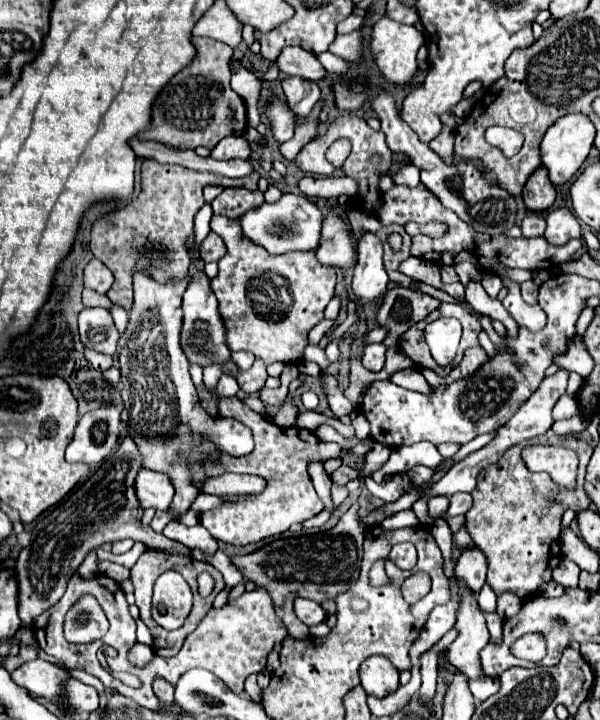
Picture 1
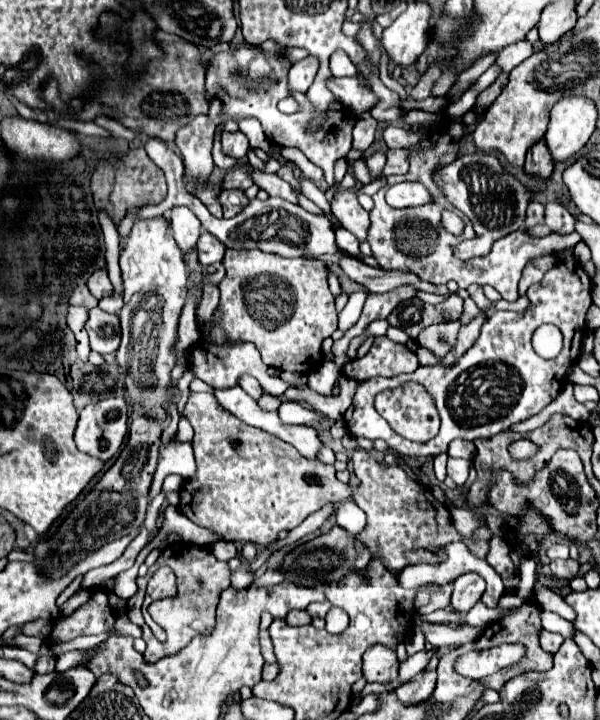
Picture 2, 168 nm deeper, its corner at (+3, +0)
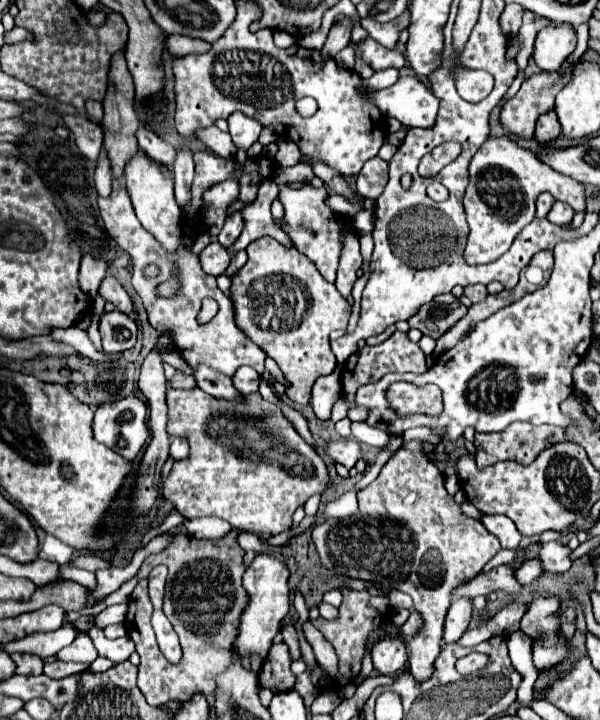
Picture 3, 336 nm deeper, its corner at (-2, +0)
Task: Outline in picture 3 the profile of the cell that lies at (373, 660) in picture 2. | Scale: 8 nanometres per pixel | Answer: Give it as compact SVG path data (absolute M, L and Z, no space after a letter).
M387 636L377 640L371 654L373 654L375 670L379 670L385 676L397 674L407 662L405 640L399 636Z

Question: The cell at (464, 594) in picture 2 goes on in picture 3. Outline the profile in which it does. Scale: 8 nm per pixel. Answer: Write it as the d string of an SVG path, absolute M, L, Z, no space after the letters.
M459 598L457 602L451 602L449 612L445 616L445 626L443 626L445 644L457 642L465 634L469 622L471 622L471 614L473 614L471 598Z

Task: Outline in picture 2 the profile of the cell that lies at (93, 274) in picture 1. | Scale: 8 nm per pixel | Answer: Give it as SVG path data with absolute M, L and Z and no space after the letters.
M98 268L92 272L92 276L88 278L88 290L100 300L108 294L112 294L112 284L108 280L108 272L104 268Z

